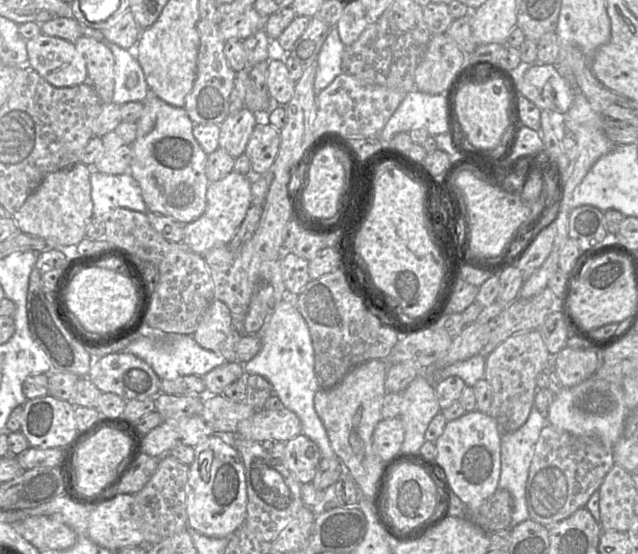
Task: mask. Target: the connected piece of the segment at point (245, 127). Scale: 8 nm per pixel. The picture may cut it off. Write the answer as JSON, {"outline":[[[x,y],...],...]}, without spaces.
{"outline":[[[246,107],[236,114],[229,114],[220,124],[219,148],[234,159],[242,155],[260,118]]]}

